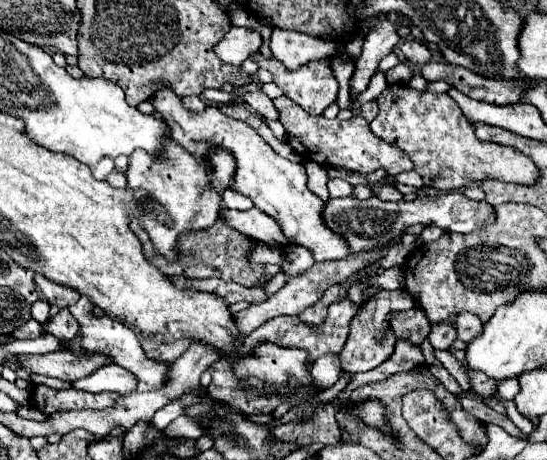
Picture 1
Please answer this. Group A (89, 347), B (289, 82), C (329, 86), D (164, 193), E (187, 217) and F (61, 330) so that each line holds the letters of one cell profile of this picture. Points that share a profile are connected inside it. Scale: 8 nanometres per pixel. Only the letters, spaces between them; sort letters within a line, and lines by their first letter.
A
B C
D E
F

